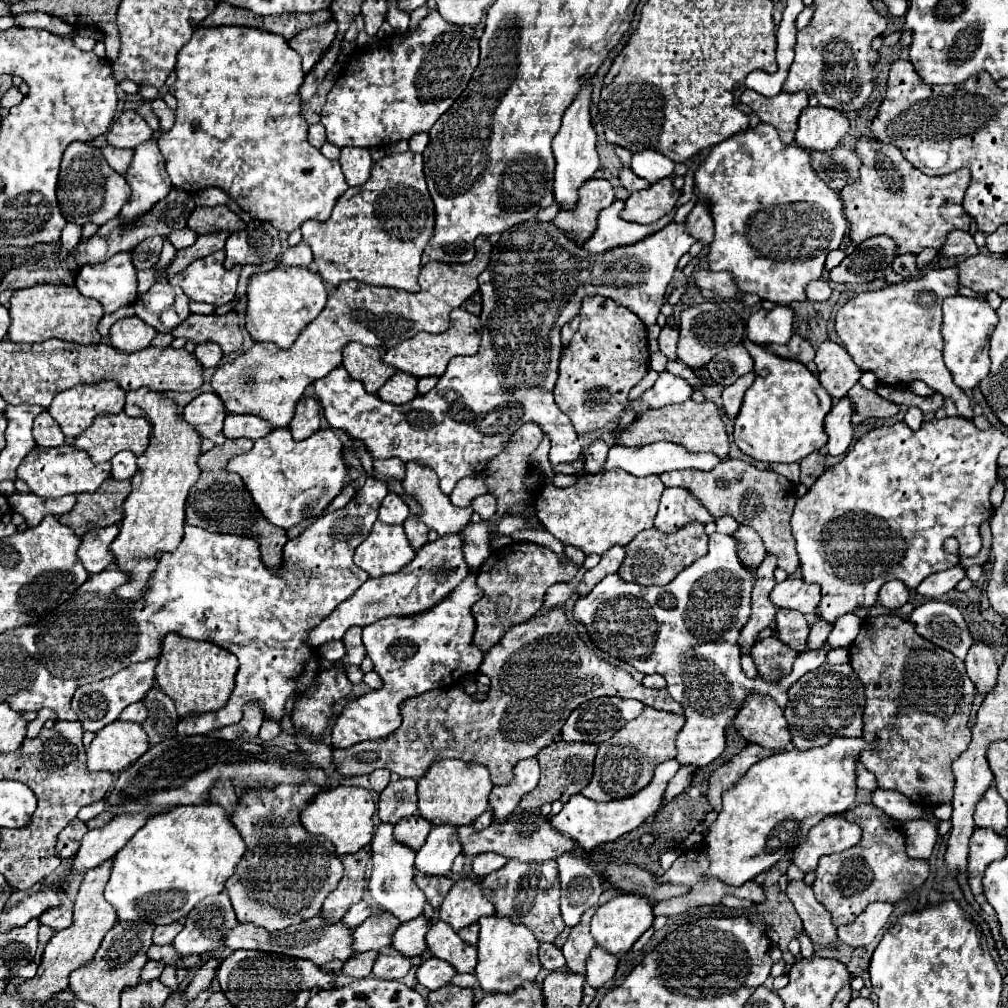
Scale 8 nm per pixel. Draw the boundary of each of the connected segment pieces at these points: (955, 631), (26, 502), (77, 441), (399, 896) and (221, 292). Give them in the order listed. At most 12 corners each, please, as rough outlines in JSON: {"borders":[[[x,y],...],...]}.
{"borders":[[[927,601],[909,621],[963,659],[973,645],[961,611]],[[33,493],[7,497],[29,527],[45,515],[69,513],[75,495],[41,499]],[[125,413],[95,417],[71,445],[103,463],[141,455],[151,425]],[[381,823],[371,841],[371,899],[401,923],[423,915],[415,851]],[[225,253],[193,261],[171,277],[191,301],[225,305],[241,267],[225,271]]]}

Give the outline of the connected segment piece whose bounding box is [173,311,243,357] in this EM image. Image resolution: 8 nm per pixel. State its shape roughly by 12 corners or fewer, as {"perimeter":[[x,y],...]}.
{"perimeter":[[237,311],[191,313],[173,337],[217,343],[225,357],[243,343]]}

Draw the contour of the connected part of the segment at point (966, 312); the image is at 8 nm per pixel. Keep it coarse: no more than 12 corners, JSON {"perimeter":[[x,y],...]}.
{"perimeter":[[987,299],[943,301],[945,365],[959,389],[989,373],[997,313]]}

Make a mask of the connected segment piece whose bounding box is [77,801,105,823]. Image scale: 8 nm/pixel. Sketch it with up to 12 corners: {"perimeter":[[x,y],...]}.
{"perimeter":[[97,801],[79,811],[77,819],[87,823],[97,817],[105,803]]}

